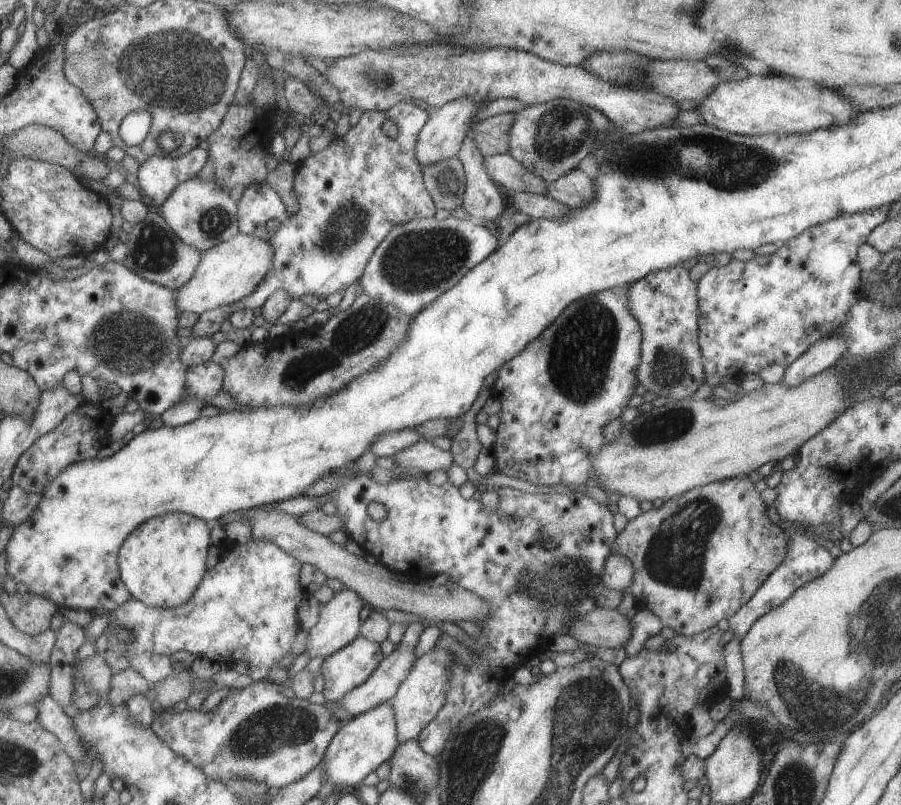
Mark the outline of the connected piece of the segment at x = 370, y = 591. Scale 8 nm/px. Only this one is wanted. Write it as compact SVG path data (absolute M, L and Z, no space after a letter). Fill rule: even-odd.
M270 505L224 514L217 519L217 526L223 529L227 523L240 517L248 520L253 539L269 541L300 563L316 566L327 579L337 579L345 588L354 590L372 610L375 608L386 611L389 609L401 610L407 614L420 616L421 619L425 619L431 624L447 620L454 624L459 620L481 623L490 615L490 606L486 600L461 588L455 581L449 579L445 584L438 586L424 580L418 583L401 582L385 565L374 562L367 556L352 555L344 549L342 544L338 545L328 537L313 532L296 517L272 509Z

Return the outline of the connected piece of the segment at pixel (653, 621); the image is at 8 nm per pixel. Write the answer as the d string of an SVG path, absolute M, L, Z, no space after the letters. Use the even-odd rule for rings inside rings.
M649 610L637 611L629 621L630 637L623 645L625 657L637 654L643 648L644 641L657 634L662 627L659 618Z

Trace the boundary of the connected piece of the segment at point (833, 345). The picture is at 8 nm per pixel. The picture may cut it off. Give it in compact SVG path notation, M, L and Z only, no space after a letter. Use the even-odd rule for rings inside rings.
M823 337L811 346L801 356L798 356L785 367L781 383L796 385L827 367L846 353L845 337Z

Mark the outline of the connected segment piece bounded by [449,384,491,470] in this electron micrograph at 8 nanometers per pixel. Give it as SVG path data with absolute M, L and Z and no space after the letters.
M487 384L481 386L477 398L472 405L462 414L462 425L457 433L450 438L450 453L453 462L464 470L471 468L476 461L477 455L481 450L481 444L476 435L476 423L474 416L481 410L481 406L485 400L491 396L491 391L487 388Z

